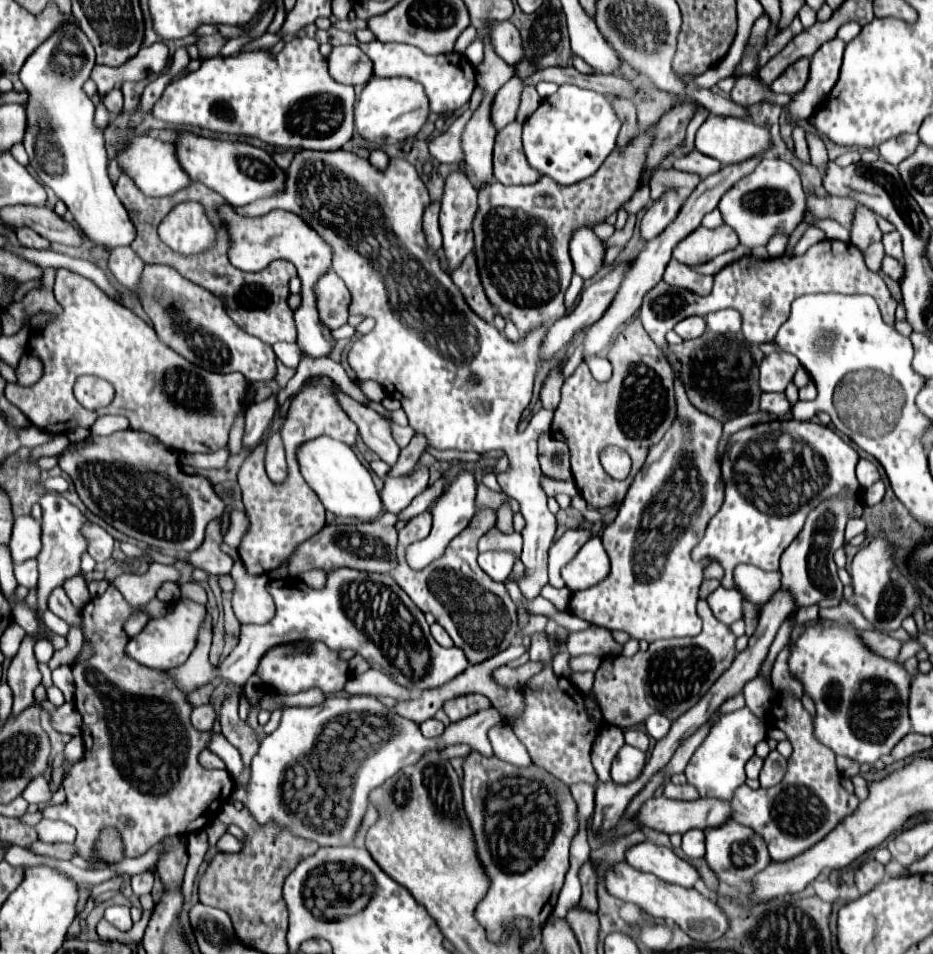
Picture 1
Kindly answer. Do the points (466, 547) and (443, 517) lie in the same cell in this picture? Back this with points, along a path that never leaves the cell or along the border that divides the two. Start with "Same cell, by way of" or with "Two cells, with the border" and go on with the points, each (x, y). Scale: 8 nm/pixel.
Two cells, with the border (430, 565), (430, 563), (436, 562), (444, 555), (452, 539), (462, 534), (462, 531), (468, 527), (478, 511)

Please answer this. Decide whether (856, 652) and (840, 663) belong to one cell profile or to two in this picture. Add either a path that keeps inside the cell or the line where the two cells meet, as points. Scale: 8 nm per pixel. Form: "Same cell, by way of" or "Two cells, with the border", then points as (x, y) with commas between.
Same cell, by way of (836, 660)

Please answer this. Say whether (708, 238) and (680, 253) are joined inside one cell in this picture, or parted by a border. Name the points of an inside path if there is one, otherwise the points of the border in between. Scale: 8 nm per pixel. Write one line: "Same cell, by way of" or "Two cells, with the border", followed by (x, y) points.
Same cell, by way of (694, 250)

